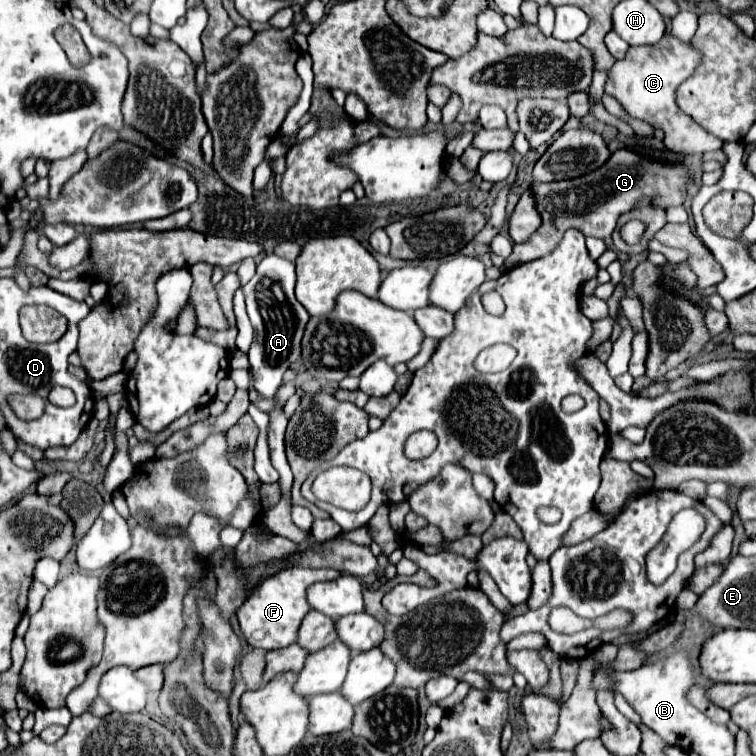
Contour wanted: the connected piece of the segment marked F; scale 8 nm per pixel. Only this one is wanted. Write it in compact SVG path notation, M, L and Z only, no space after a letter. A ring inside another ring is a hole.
M286 567L270 577L264 577L250 593L250 597L244 601L244 605L238 609L238 621L242 627L242 633L246 635L246 641L250 647L262 647L266 651L270 649L282 649L298 641L298 629L304 619L304 615L310 611L306 601L306 589L316 581L332 581L340 573L336 569L312 569L312 567Z

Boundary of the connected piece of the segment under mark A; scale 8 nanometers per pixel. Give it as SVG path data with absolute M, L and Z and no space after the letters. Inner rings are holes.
M264 255L256 267L256 275L244 285L246 309L254 327L254 341L247 353L252 373L254 389L270 401L276 401L276 393L282 385L284 373L294 361L300 359L300 343L304 337L304 327L308 325L308 311L298 303L294 295L296 273L294 263L278 255Z

